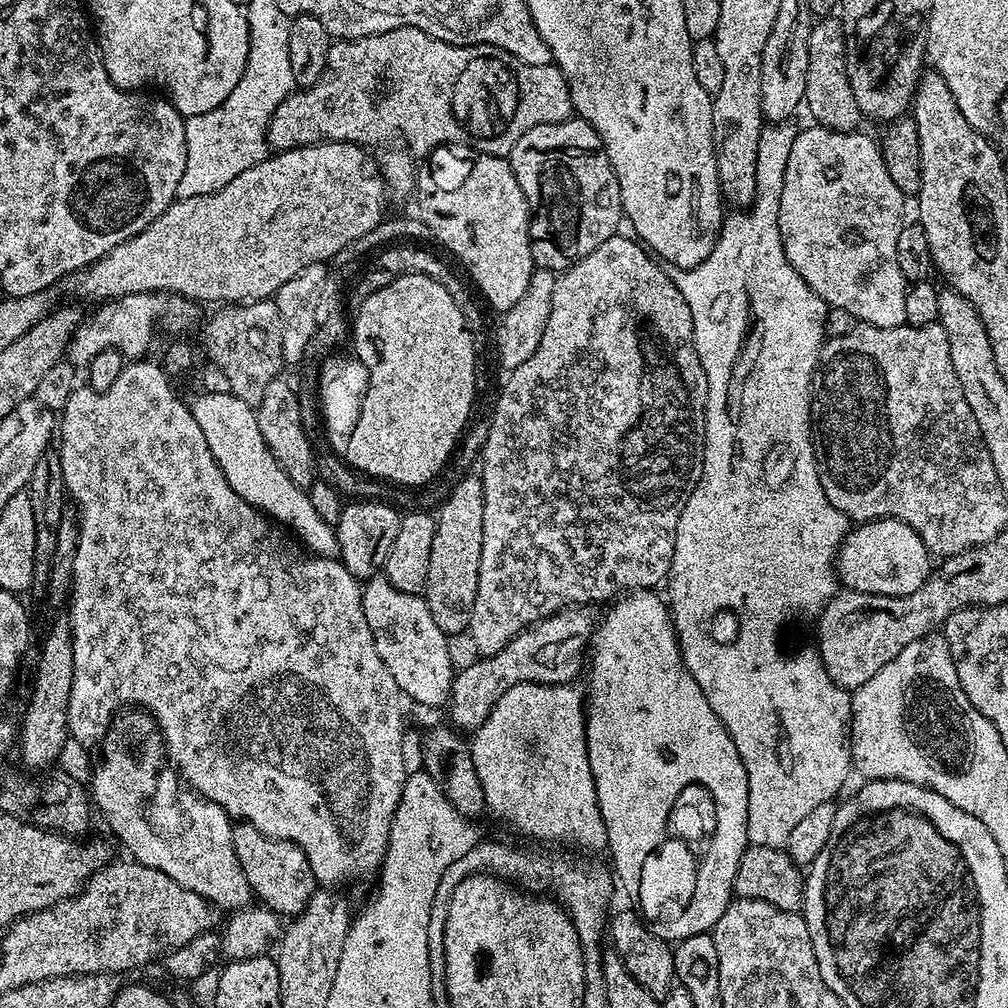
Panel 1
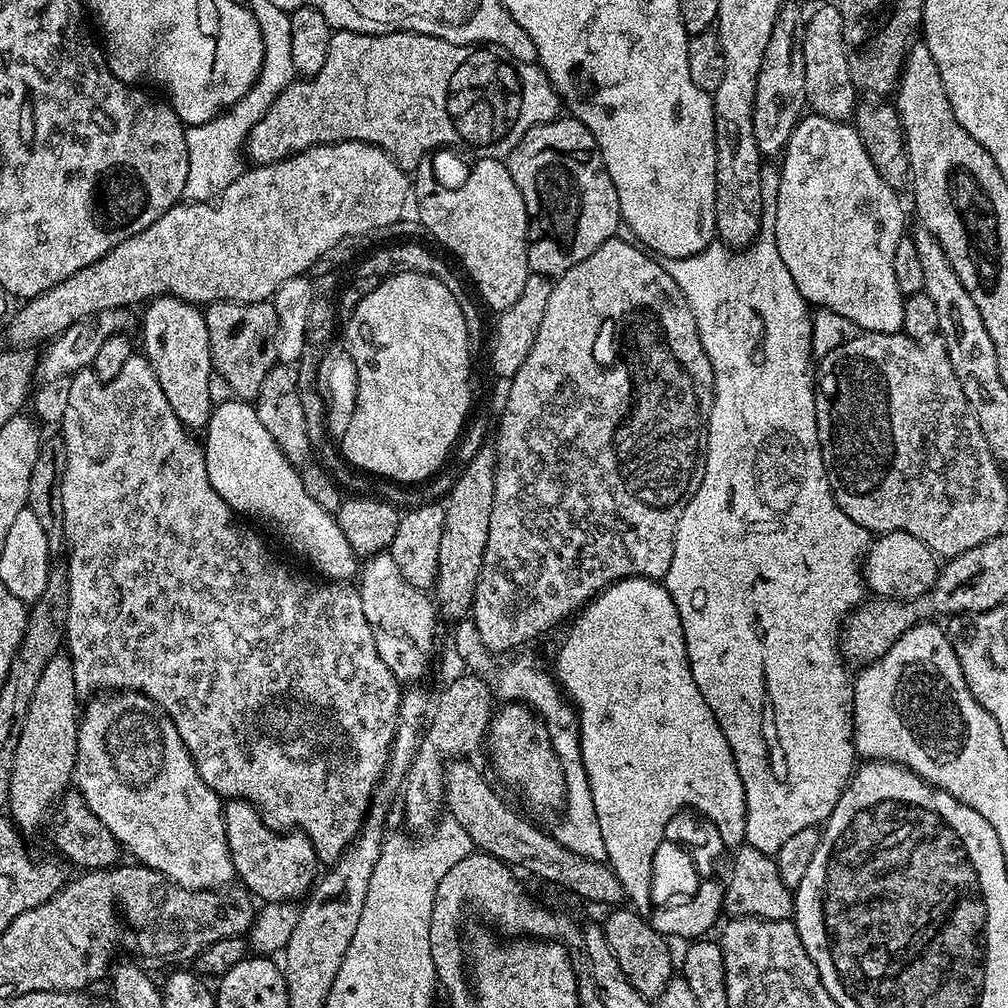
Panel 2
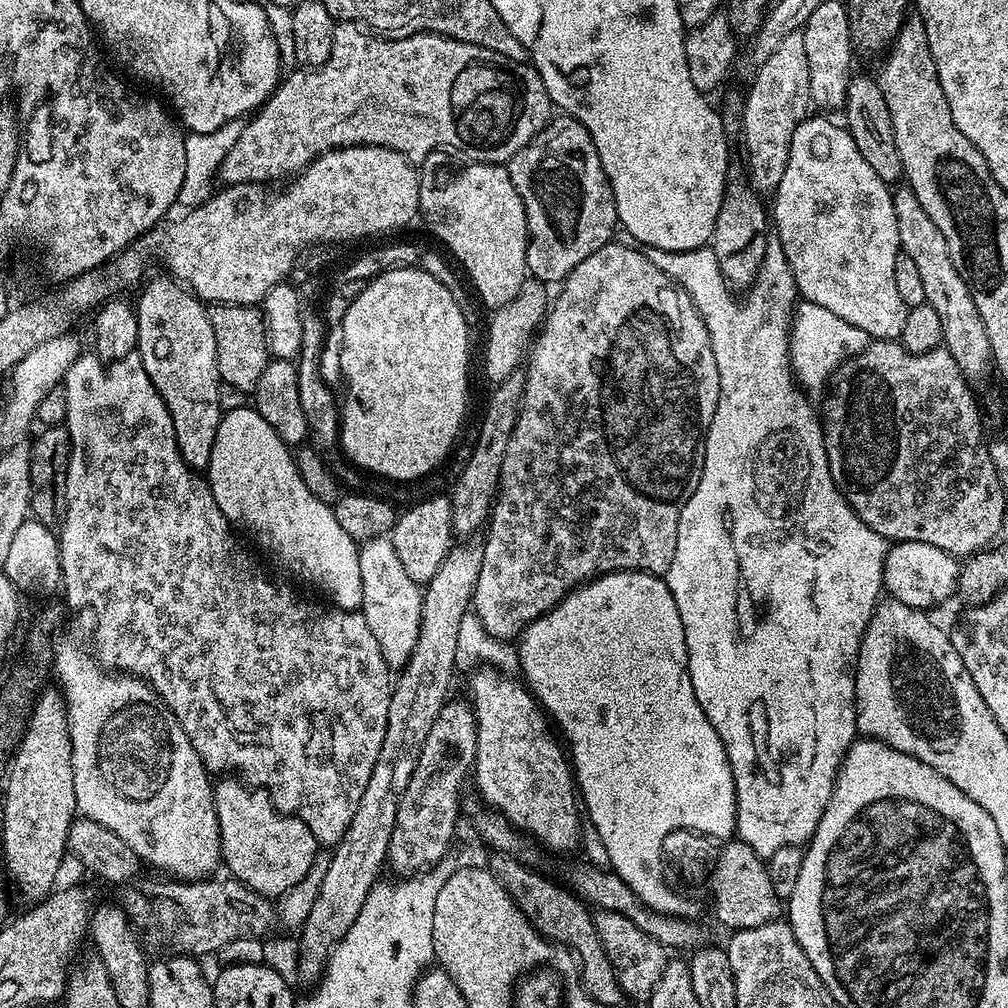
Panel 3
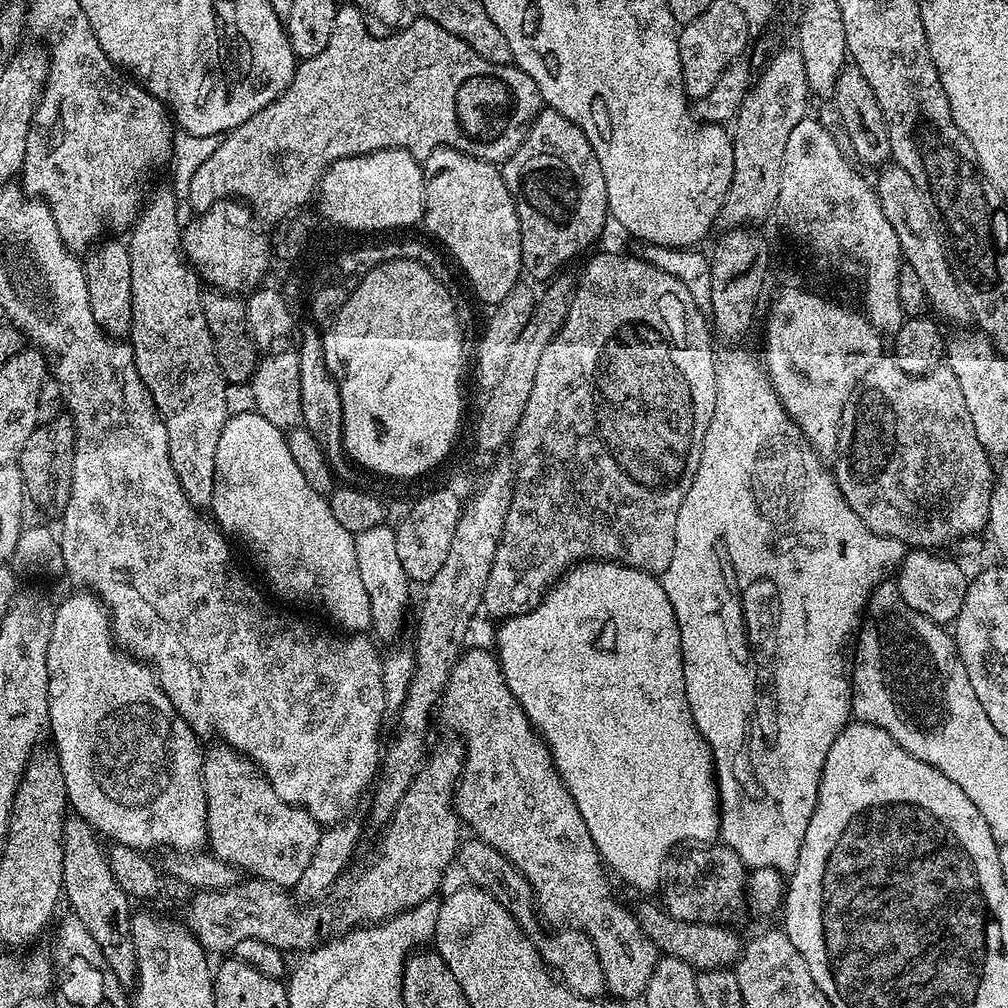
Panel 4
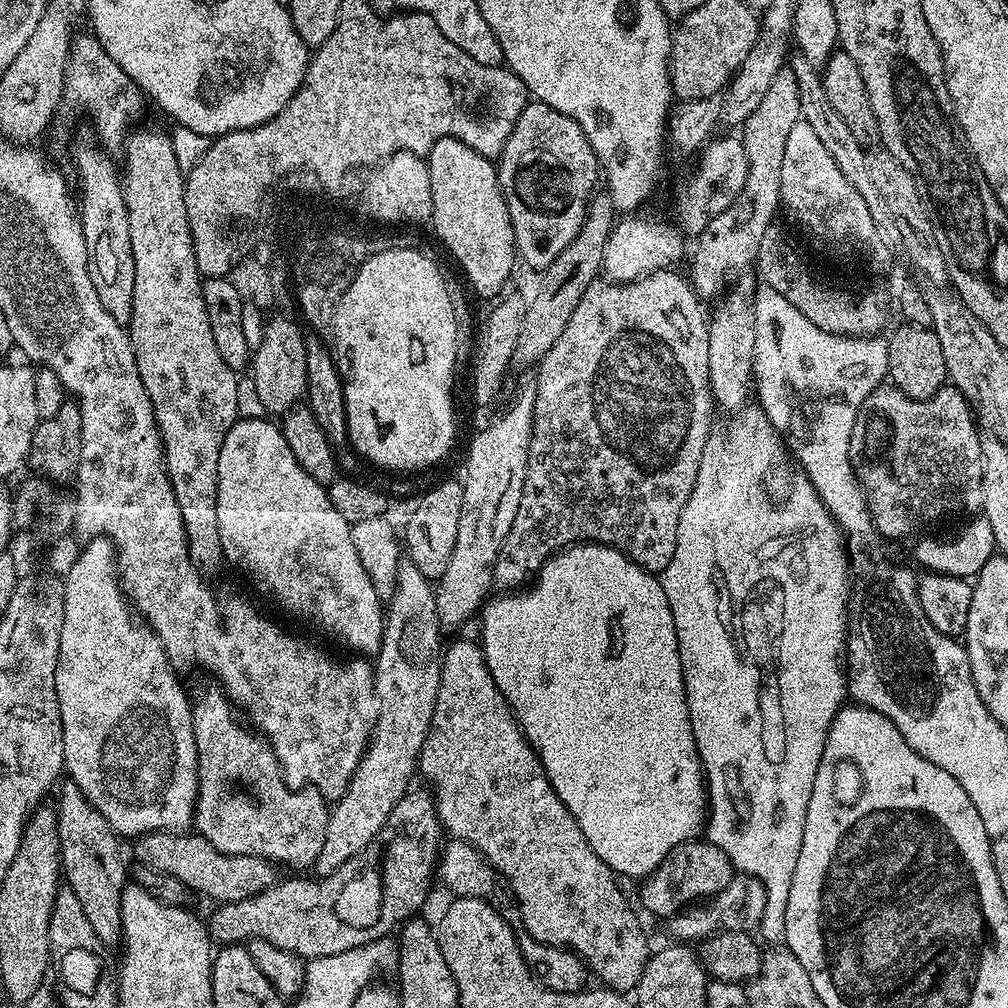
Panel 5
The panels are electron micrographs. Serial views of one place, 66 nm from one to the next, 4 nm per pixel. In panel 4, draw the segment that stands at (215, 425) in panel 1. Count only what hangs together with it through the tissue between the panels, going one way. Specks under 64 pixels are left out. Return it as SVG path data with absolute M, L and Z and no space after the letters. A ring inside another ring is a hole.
M255 411L229 415L226 426L222 426L218 454L214 457L214 494L210 512L221 532L232 538L237 536L240 540L248 540L269 582L278 591L296 600L308 599L334 623L341 624L345 633L364 634L371 629L370 598L358 574L358 557L354 554L355 535L338 523L327 499L315 491L298 470L294 457L290 455L285 429L274 426L274 422L266 422L266 418Z

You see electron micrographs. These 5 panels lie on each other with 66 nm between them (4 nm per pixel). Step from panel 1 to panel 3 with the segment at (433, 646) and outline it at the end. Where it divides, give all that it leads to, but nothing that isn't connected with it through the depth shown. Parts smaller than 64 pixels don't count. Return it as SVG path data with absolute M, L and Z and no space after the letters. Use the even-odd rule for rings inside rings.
M387 535L363 541L359 549L358 567L362 574L359 611L364 613L366 626L370 626L374 638L378 638L378 650L382 650L382 658L388 663L389 669L403 669L418 642L424 593L421 585L416 584L410 574L406 574Z

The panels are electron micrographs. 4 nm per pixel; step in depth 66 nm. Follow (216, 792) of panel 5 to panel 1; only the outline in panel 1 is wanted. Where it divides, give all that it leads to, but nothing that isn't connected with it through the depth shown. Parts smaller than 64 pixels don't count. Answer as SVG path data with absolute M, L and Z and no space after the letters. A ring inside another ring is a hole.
M243 822L233 827L232 837L242 874L246 874L246 882L250 882L253 897L263 907L281 918L295 918L306 910L312 895L318 891L318 885L306 854L297 844L270 838Z

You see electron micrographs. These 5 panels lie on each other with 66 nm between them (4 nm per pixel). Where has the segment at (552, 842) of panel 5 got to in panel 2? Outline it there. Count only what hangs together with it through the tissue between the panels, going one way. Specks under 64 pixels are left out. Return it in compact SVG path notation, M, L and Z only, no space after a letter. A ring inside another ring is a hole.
M508 702L495 709L491 723L488 725L486 749L492 755L492 768L513 788L528 804L537 804L540 808L559 809L564 803L564 771L562 762L552 745L548 727L544 725L537 713L526 704ZM620 906L609 912L612 913L602 920L602 927L606 942L610 942L610 950L614 950L614 958L618 958L618 966L622 966L622 974L626 974L630 986L634 986L638 994L655 1002L662 990L666 990L666 982L674 975L669 941L631 907Z

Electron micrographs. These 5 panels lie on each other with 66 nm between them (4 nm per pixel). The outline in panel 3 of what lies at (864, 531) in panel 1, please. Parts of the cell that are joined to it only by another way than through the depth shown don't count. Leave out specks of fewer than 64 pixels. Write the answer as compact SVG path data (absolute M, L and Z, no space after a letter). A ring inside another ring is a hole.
M905 540L893 543L884 560L884 588L891 599L902 602L911 608L933 610L939 604L947 602L956 592L956 582L960 577L962 564L957 557L950 555L946 550L938 550L938 546L926 546L926 542L906 542Z

